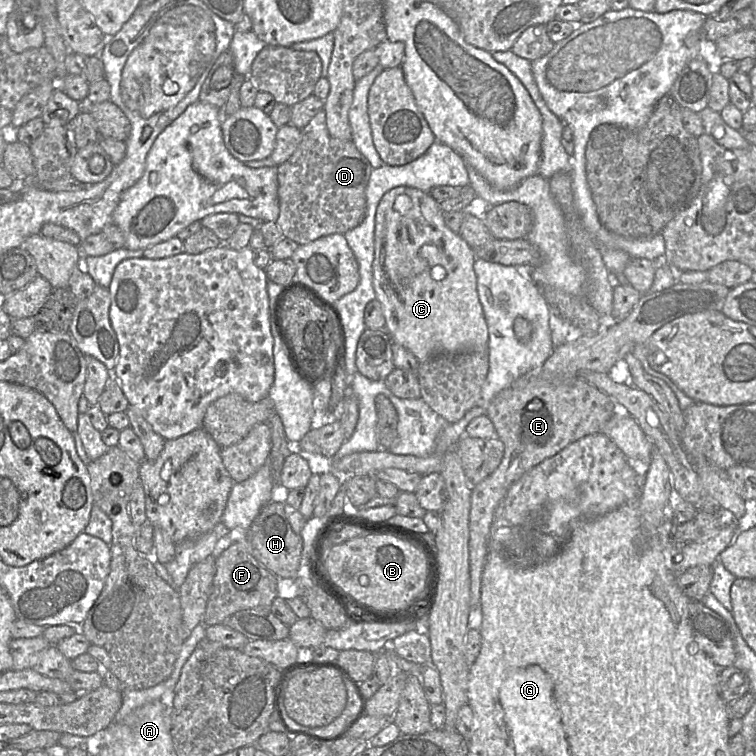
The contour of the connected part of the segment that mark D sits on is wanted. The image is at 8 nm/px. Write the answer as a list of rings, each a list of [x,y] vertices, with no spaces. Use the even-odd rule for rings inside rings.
[[[323,110],[301,131],[302,139],[296,151],[287,161],[277,166],[280,213],[276,223],[285,237],[299,245],[306,245],[321,237],[345,234],[364,220],[366,187],[373,167],[352,141],[339,140],[330,135]]]

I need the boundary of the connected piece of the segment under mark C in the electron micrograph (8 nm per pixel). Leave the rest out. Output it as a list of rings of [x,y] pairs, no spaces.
[[[400,186],[388,191],[380,200],[376,211],[374,232],[374,260],[373,260],[373,287],[376,299],[381,303],[386,320],[386,330],[394,343],[398,343],[411,351],[419,362],[438,353],[475,353],[488,351],[489,332],[483,308],[477,292],[477,278],[474,271],[474,262],[477,258],[472,247],[458,234],[449,229],[444,220],[444,212],[430,192],[423,192],[416,188]]]

